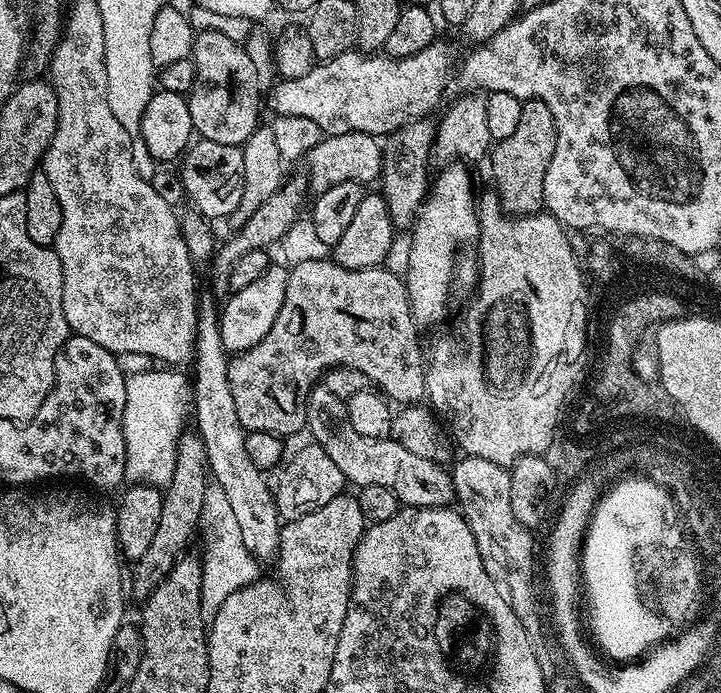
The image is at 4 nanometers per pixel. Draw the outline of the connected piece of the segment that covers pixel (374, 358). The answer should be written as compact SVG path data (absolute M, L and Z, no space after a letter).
M329 258L318 262L302 262L291 265L286 282L286 298L282 298L282 310L278 310L278 318L274 318L274 326L270 326L270 331L266 333L266 338L258 342L258 346L250 346L250 350L237 352L229 359L228 373L230 374L230 394L234 396L234 407L238 410L238 422L244 427L245 433L265 432L274 434L281 438L289 438L295 432L303 433L306 425L304 422L304 403L308 401L308 393L317 387L318 381L323 377L325 371L330 368L352 368L362 370L362 374L368 376L369 381L374 382L375 387L389 401L397 405L419 405L425 399L424 390L424 370L426 367L426 356L420 353L420 336L418 325L412 316L412 311L408 308L408 285L403 279L385 268L367 268L366 270L346 270L346 266L338 266L336 261Z

